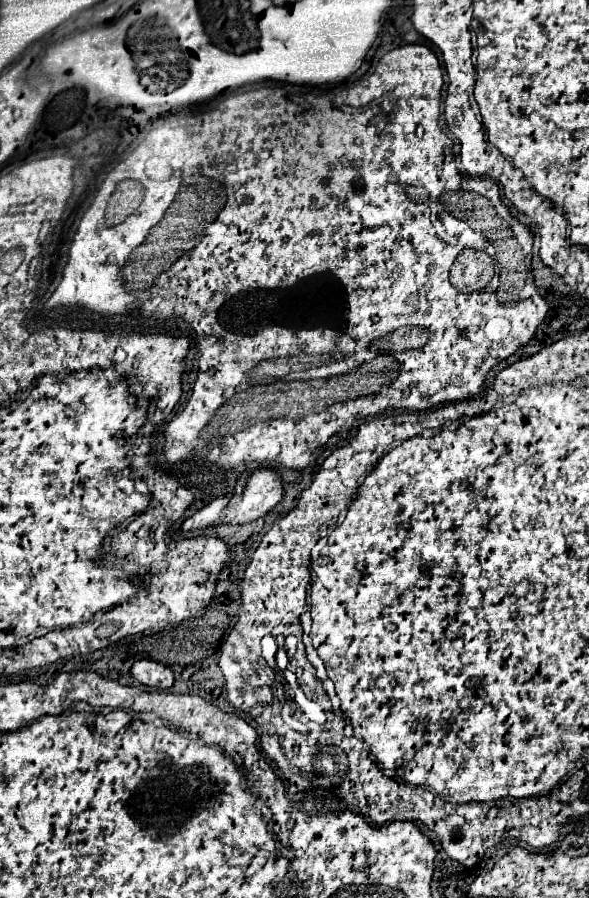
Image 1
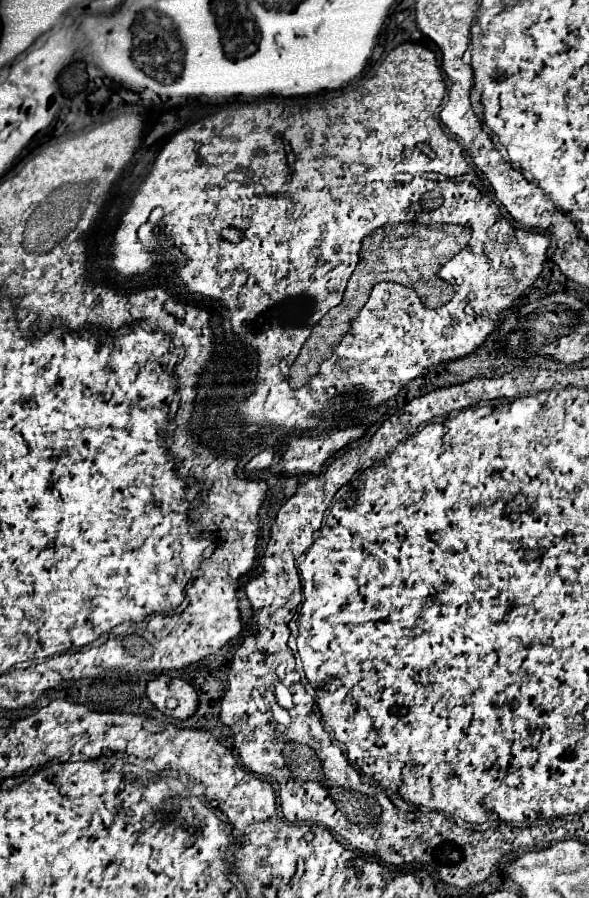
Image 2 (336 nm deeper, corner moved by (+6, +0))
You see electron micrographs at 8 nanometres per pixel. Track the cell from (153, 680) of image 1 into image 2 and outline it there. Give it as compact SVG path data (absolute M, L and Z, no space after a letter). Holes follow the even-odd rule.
M166 673L146 683L146 695L162 713L176 719L188 719L198 705L198 695L192 685Z

